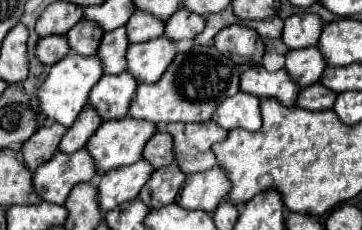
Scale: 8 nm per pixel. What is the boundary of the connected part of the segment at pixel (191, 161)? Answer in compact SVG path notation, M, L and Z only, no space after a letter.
M212 120L202 124L168 124L168 132L174 140L174 158L184 174L196 174L216 166L212 144L224 140L228 132L216 126Z

